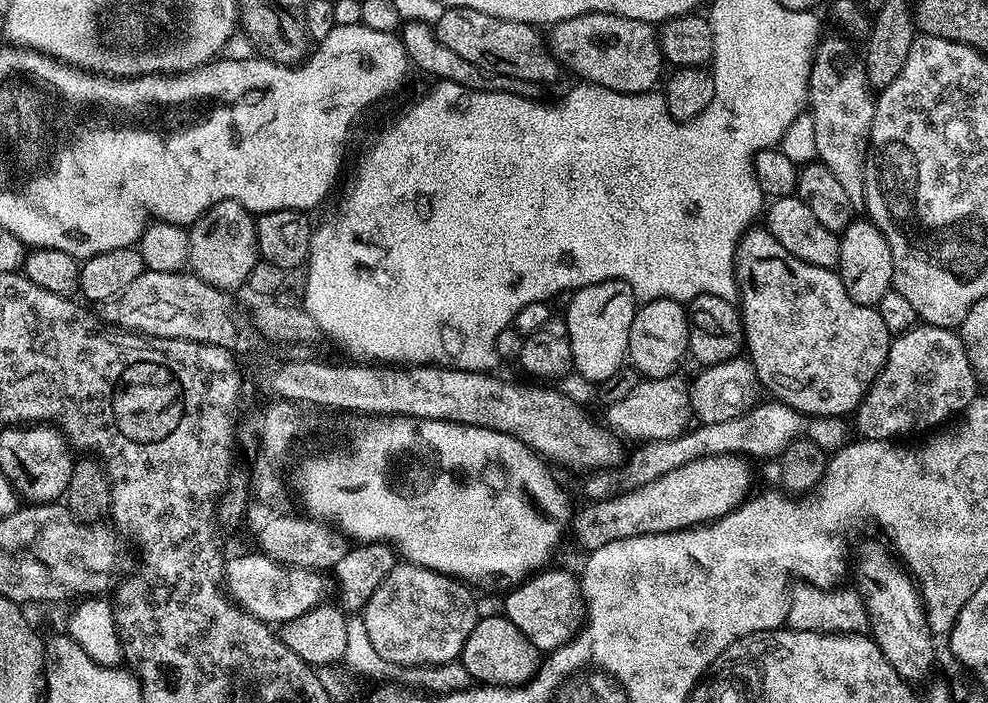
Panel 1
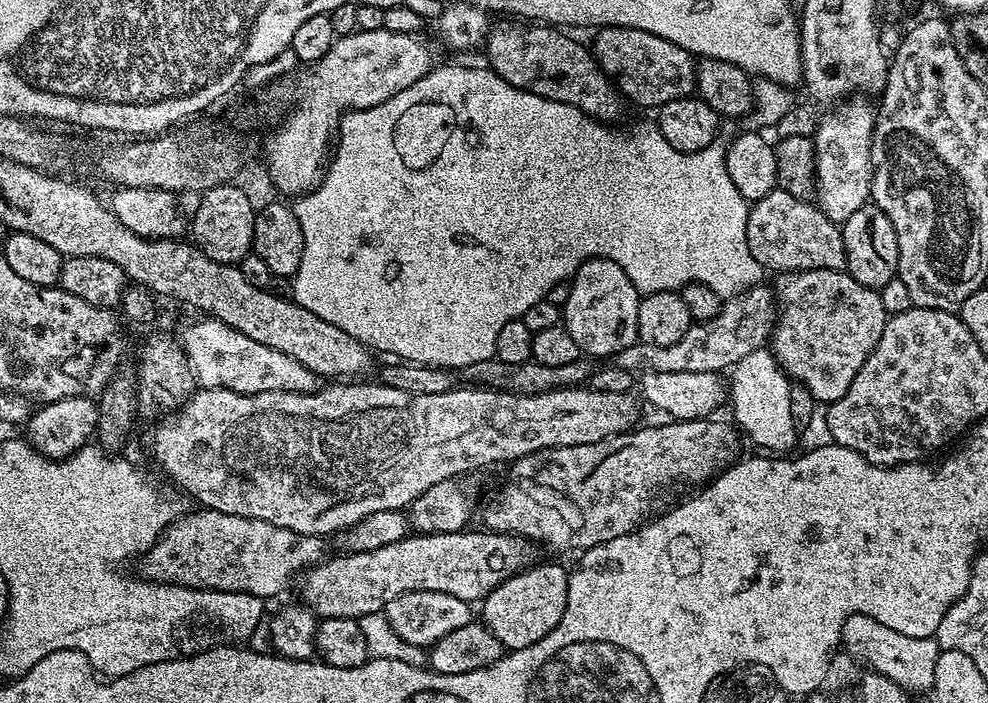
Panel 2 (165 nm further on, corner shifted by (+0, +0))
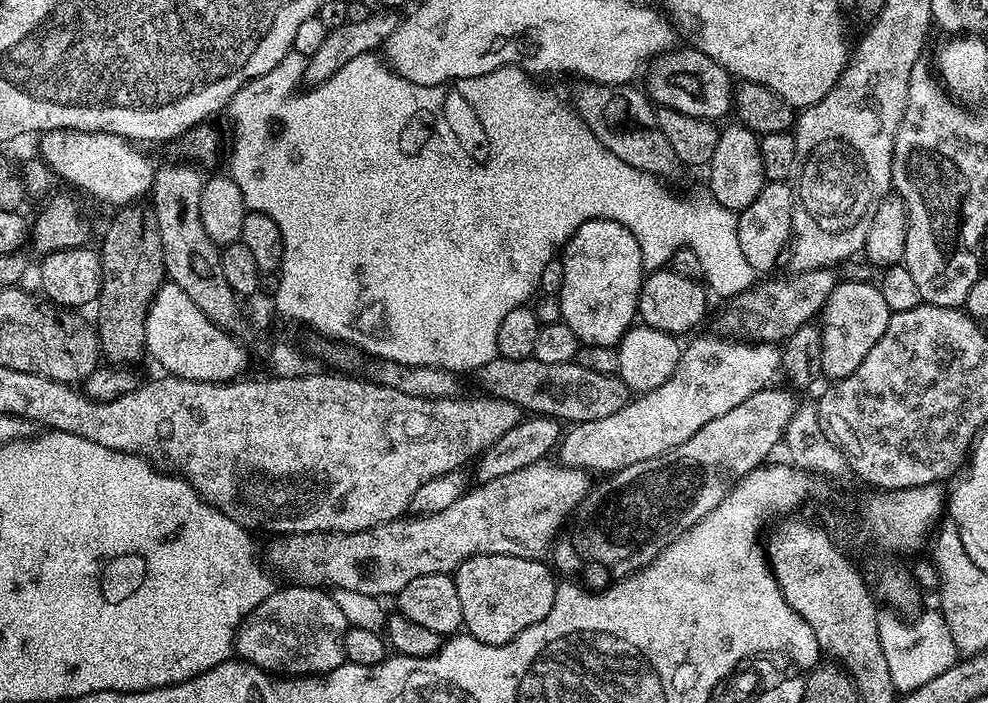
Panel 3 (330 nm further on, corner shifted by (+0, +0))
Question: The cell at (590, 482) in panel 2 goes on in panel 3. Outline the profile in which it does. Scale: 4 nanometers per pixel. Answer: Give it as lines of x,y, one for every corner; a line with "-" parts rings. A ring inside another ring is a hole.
545,458
484,484
479,483
474,489
467,489
461,498
440,512
412,514
407,518
391,520
357,532
298,532
281,535
272,544
272,560
277,568
275,571
289,576
292,579
289,581
300,586
331,586
385,598
384,596
395,597
403,588
410,586
414,578
434,573
455,573
460,564
470,557
502,554
531,560
541,559
547,555
563,527
562,520
575,511
592,485
591,477
584,469
566,467
550,461

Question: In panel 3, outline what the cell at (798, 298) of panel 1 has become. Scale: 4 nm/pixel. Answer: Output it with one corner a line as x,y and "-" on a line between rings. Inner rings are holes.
841,279
830,290
824,308
818,315
822,334
822,373
829,381
835,382
854,374
862,366
862,358
874,350
874,342
886,334
893,323
894,314
886,306
879,287
864,280

